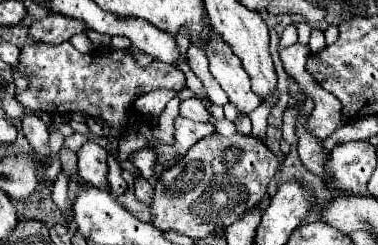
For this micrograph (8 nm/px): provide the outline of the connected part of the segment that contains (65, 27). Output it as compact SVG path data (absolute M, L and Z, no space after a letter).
M40 18L36 20L30 30L28 36L34 38L34 42L42 42L42 44L62 44L66 40L70 40L74 34L84 32L88 26L80 26L80 22L68 22L66 18Z

